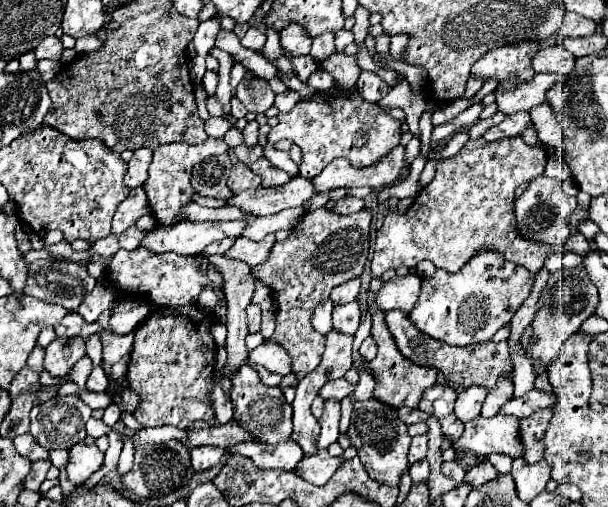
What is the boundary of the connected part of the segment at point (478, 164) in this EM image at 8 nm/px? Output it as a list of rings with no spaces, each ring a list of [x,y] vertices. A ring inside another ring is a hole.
[[[484,137],[476,141],[468,141],[452,159],[442,159],[436,167],[436,177],[432,183],[422,187],[420,195],[416,195],[410,209],[402,215],[388,213],[384,219],[384,225],[376,233],[376,247],[374,257],[370,265],[372,277],[382,277],[390,269],[398,267],[416,267],[420,261],[430,259],[438,269],[458,273],[474,253],[480,253],[482,249],[494,249],[496,253],[502,253],[508,261],[526,267],[530,273],[538,273],[542,269],[542,261],[550,253],[564,253],[564,247],[554,245],[538,245],[538,241],[526,241],[526,237],[518,237],[518,231],[514,229],[514,191],[520,183],[534,179],[534,175],[542,175],[546,165],[546,153],[538,147],[528,147],[522,137],[510,137],[510,139],[498,139],[498,141],[484,141]]]

